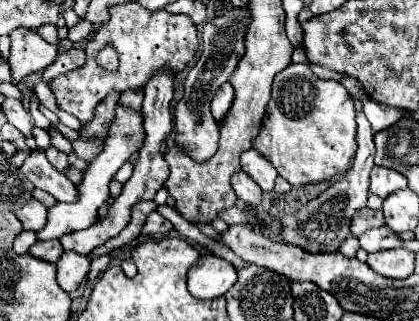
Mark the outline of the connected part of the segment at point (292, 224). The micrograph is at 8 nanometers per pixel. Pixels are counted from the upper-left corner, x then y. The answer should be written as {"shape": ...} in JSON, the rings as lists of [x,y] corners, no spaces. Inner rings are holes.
{"shape":[[[359,111],[357,113],[357,153],[353,159],[351,169],[333,183],[325,193],[321,193],[315,201],[309,201],[307,205],[301,205],[301,209],[279,217],[281,223],[281,239],[285,243],[297,245],[309,253],[333,253],[339,249],[339,245],[349,237],[349,225],[357,209],[365,207],[367,193],[369,193],[369,173],[373,169],[373,157],[375,157],[375,143],[373,143],[373,129],[367,123],[367,117]]]}

